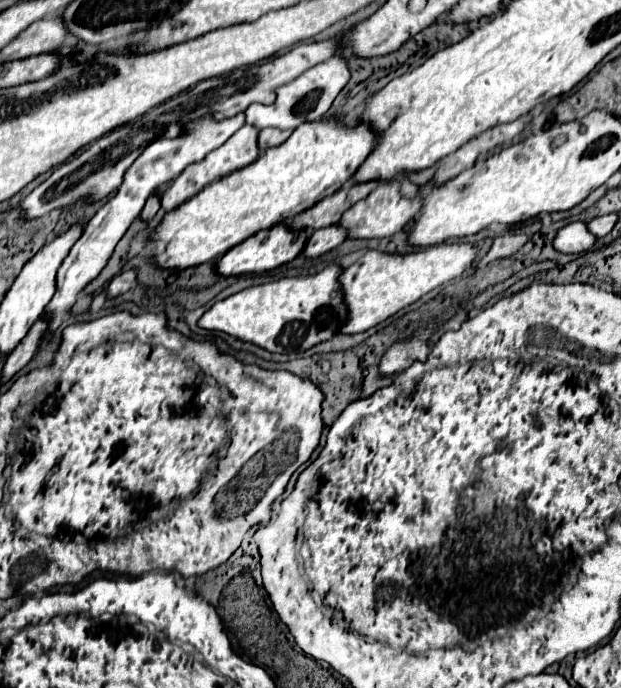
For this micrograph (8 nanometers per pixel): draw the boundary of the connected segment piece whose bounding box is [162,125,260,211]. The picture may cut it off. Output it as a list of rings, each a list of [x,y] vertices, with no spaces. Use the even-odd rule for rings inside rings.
[[[242,125],[242,129],[238,129],[238,133],[234,133],[234,137],[230,137],[230,141],[226,141],[218,149],[214,149],[214,153],[210,153],[210,157],[204,157],[202,161],[198,161],[198,165],[190,165],[190,169],[184,169],[174,179],[174,183],[162,195],[164,211],[172,211],[180,203],[184,203],[192,195],[196,195],[200,189],[210,185],[212,181],[218,181],[220,177],[230,175],[232,171],[238,171],[238,169],[254,163],[258,159],[258,155],[260,155],[260,149],[258,149],[258,129],[254,129],[252,125]],[[192,185],[194,185],[194,191],[192,191]]]

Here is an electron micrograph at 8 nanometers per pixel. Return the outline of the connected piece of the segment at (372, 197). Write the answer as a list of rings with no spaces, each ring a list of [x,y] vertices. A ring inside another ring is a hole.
[[[398,181],[382,183],[368,197],[364,197],[356,205],[352,205],[342,215],[342,221],[338,221],[338,225],[348,233],[348,239],[388,237],[388,235],[394,235],[396,231],[402,231],[410,221],[414,221],[414,217],[420,215],[420,195],[416,199],[404,199],[398,189],[400,189]]]

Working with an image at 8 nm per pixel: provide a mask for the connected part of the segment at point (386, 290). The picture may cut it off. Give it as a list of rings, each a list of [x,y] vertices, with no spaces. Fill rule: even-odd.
[[[442,243],[434,247],[420,249],[408,255],[386,255],[380,251],[366,251],[354,265],[342,271],[340,287],[344,291],[348,321],[342,325],[338,333],[342,335],[356,335],[364,333],[370,327],[376,327],[402,307],[418,301],[424,293],[436,289],[438,285],[458,277],[476,257],[476,245],[456,245],[456,243]]]

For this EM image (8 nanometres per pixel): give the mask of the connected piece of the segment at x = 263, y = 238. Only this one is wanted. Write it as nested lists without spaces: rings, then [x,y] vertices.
[[[276,225],[272,229],[256,233],[254,237],[250,237],[250,241],[242,241],[242,245],[236,245],[234,249],[230,249],[230,253],[224,253],[214,263],[214,271],[220,277],[238,277],[238,275],[248,275],[248,273],[272,271],[272,269],[276,269],[276,267],[292,261],[296,255],[300,255],[306,239],[308,239],[306,231],[294,233],[286,225]]]

